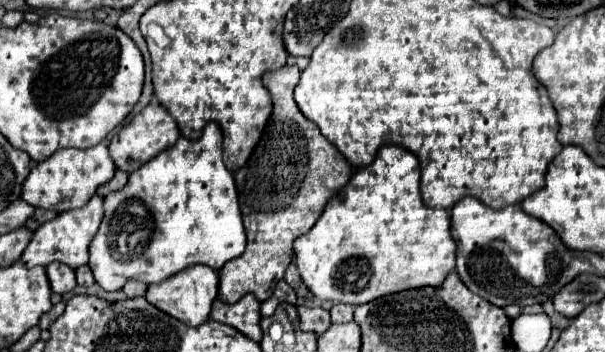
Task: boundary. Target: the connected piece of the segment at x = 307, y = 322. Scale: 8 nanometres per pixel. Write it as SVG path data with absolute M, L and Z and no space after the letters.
M298 307L298 315L302 331L312 331L316 335L322 335L332 325L330 313L320 307Z

